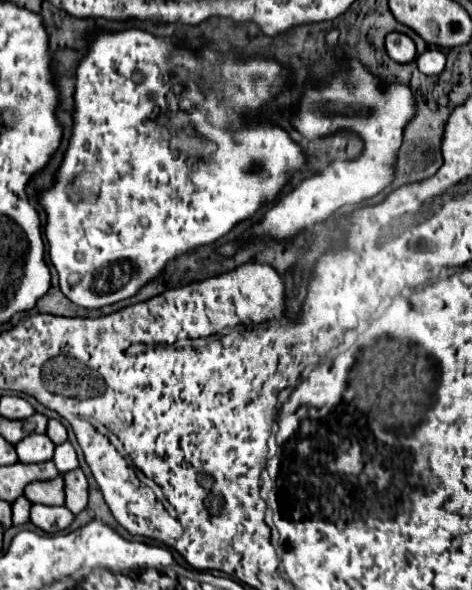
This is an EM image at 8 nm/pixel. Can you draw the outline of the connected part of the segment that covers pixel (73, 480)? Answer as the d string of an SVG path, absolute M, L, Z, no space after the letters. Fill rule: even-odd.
M74 469L64 475L66 481L66 507L78 515L88 503L88 481L82 469Z

